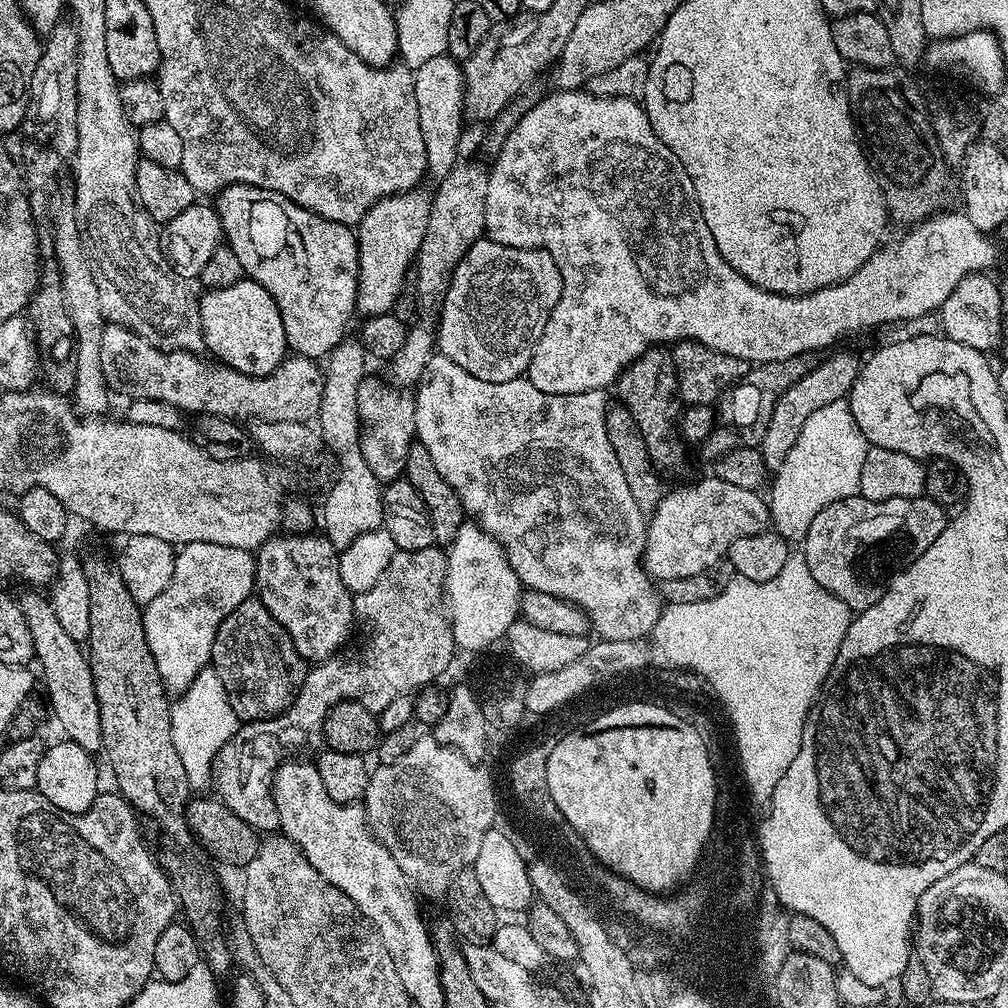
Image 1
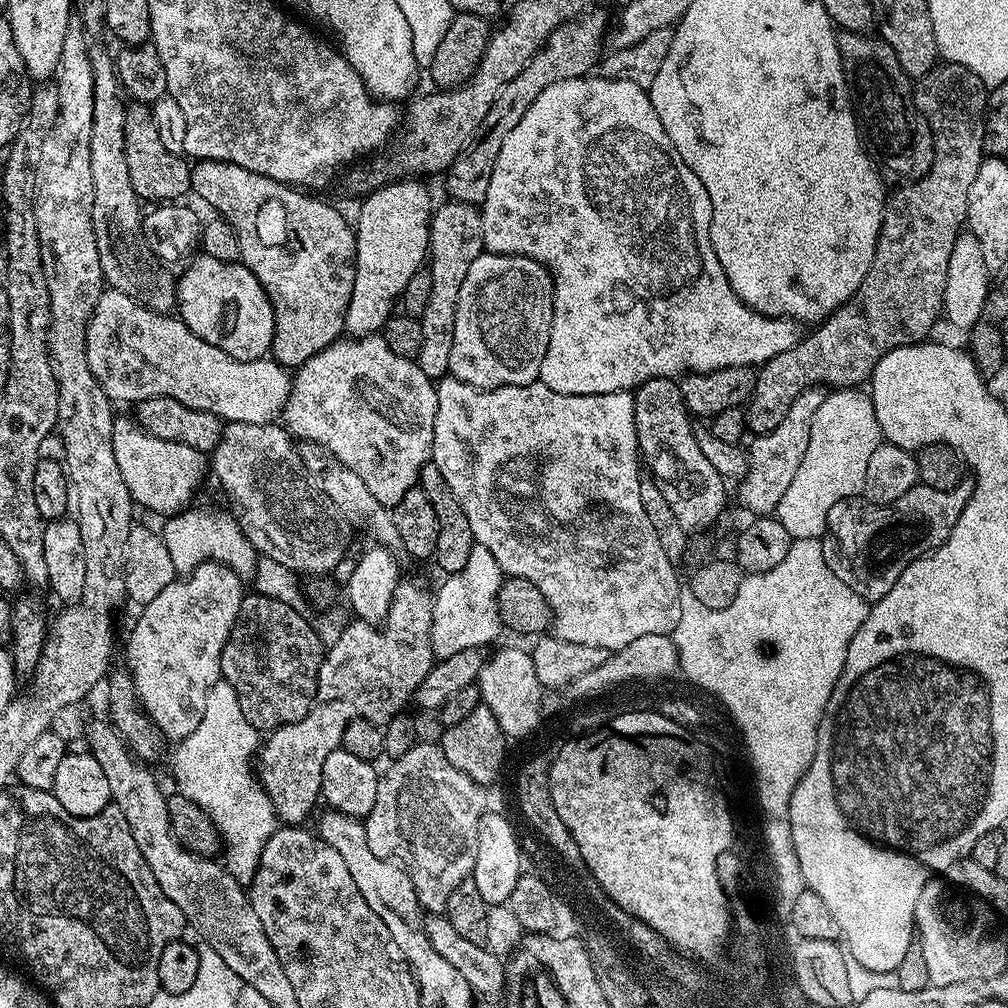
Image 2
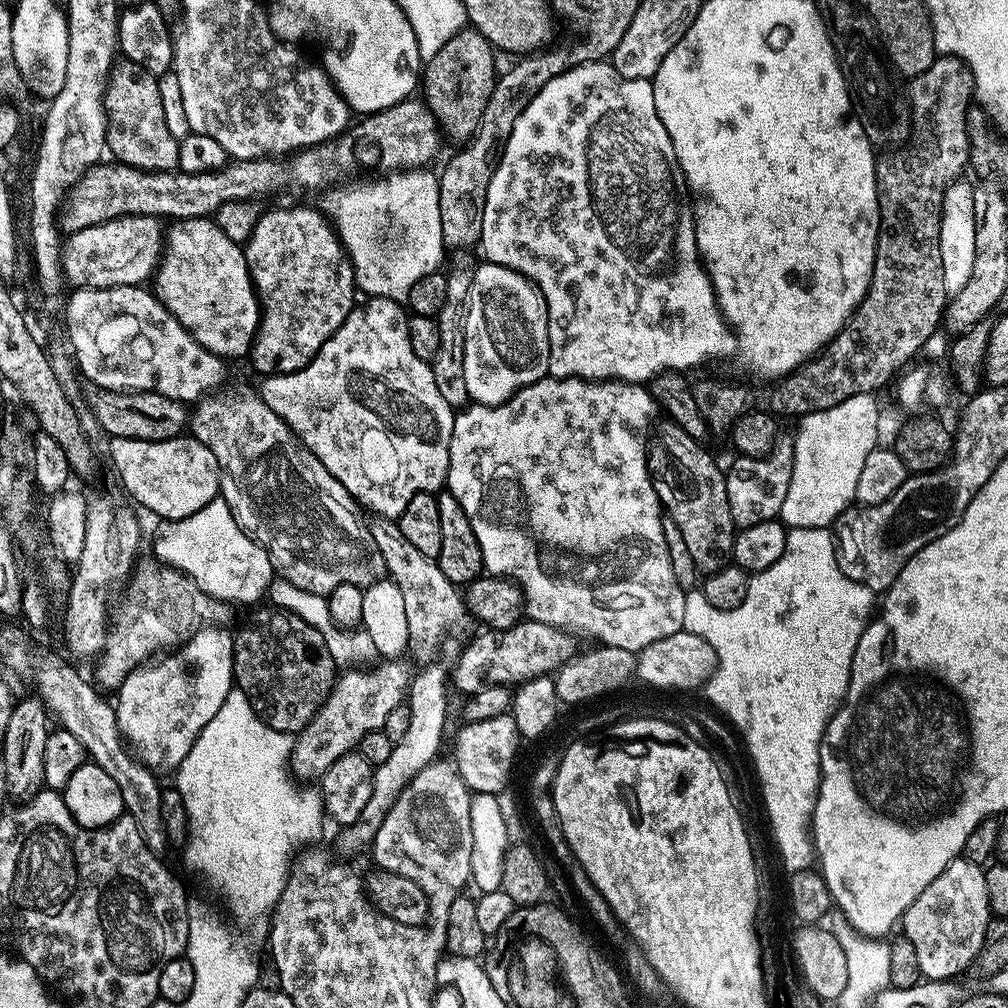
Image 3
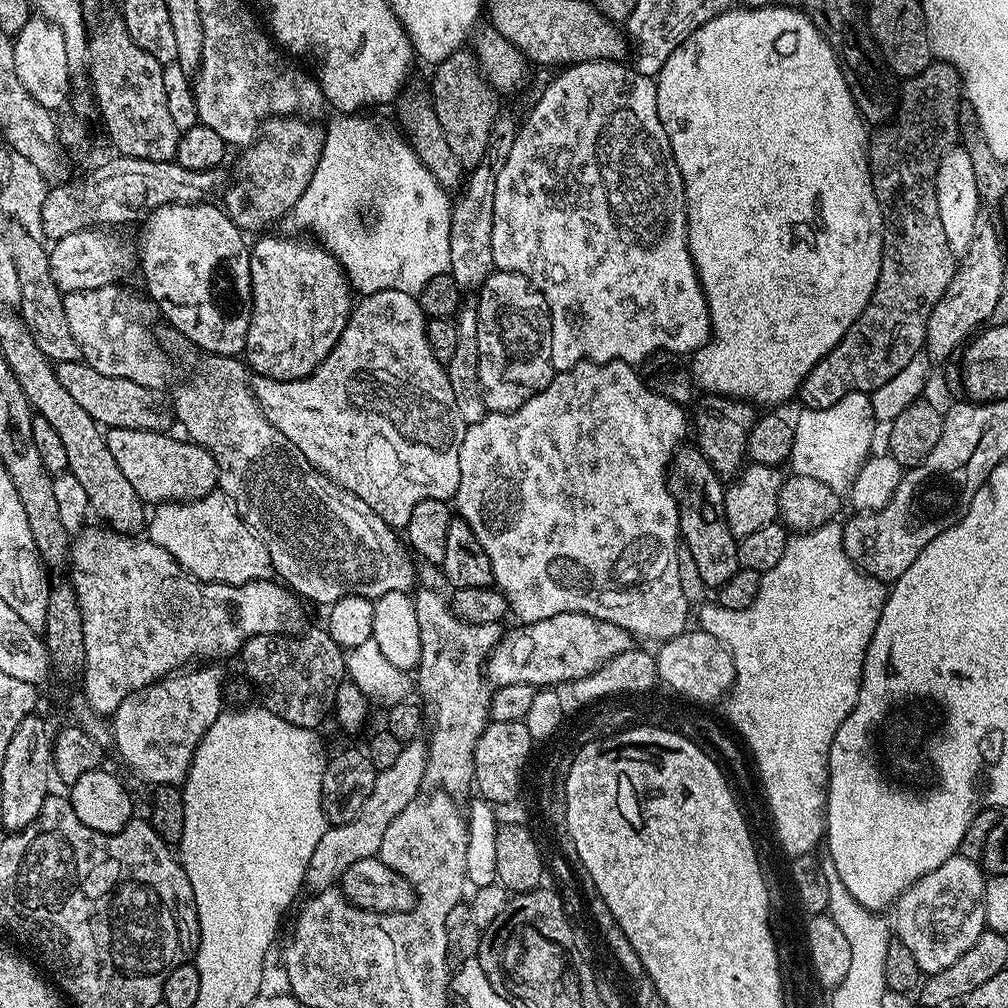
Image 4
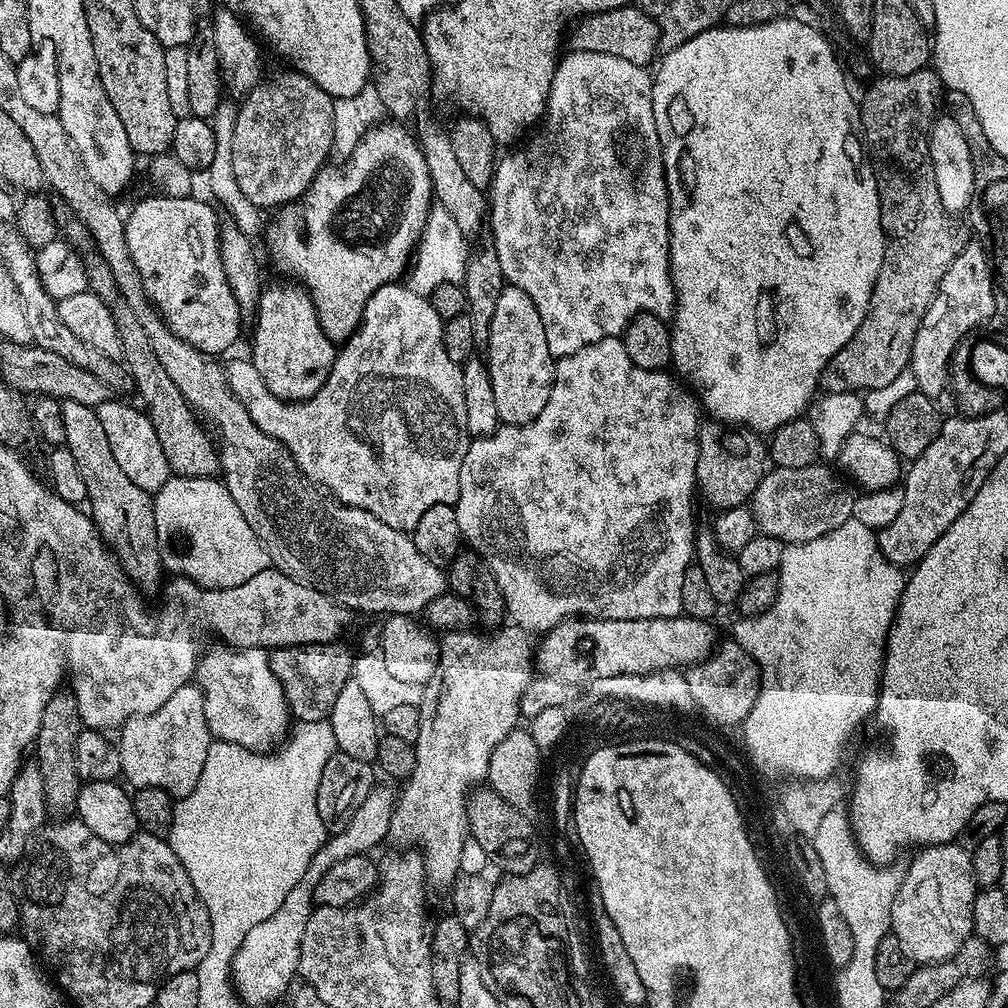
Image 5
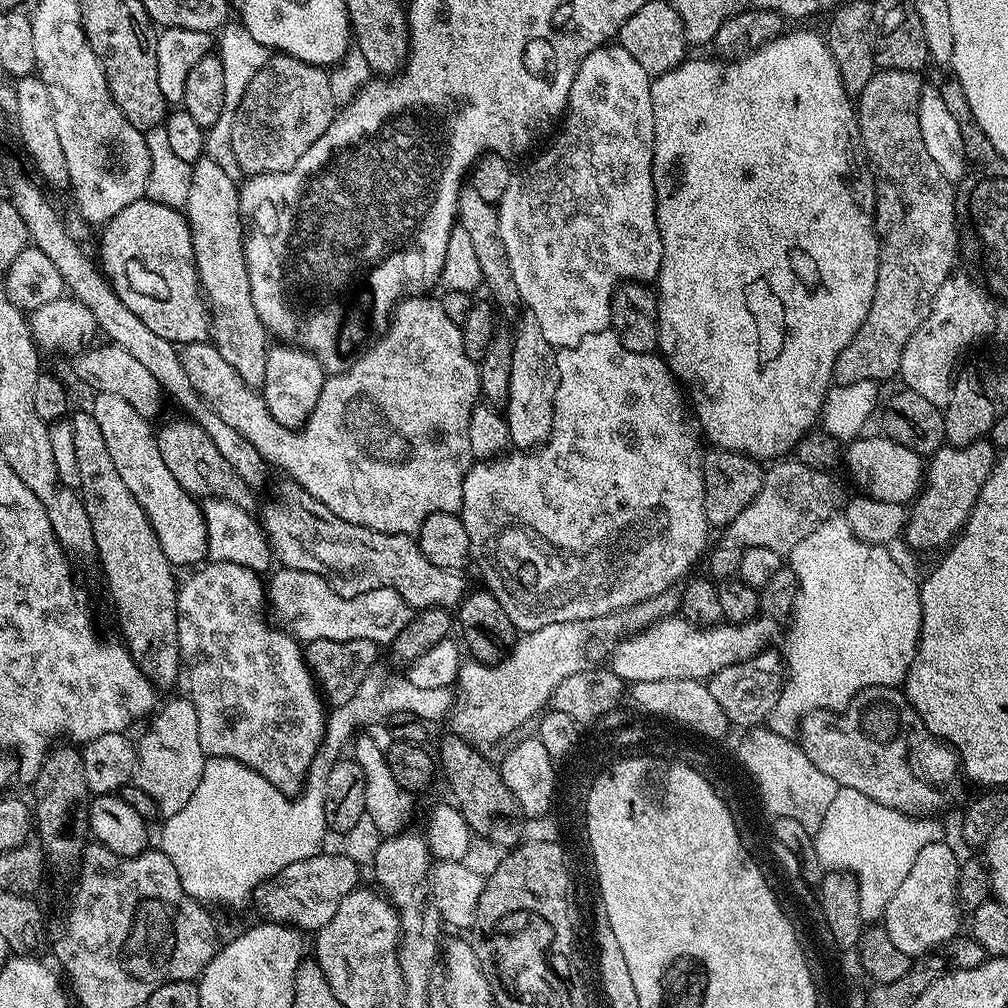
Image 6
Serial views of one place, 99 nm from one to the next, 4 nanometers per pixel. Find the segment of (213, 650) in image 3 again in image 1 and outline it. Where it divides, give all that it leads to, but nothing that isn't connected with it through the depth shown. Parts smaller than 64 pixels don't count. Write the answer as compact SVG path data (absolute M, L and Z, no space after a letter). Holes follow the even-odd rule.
M194 542L185 544L176 552L173 577L162 594L149 604L143 605L142 615L146 630L146 646L150 646L150 654L158 666L160 680L169 693L185 692L194 682L194 678L209 667L212 659L214 638L220 629L220 623L244 600L253 595L256 584L256 558L252 552L247 552L234 546L218 546L214 542Z

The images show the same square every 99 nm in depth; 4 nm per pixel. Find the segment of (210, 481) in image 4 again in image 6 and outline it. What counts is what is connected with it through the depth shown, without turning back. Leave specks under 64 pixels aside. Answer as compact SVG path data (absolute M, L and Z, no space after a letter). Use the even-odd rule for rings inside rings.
M96 392L93 397L90 411L94 422L98 422L98 427L102 429L102 434L106 438L106 447L110 450L110 458L114 462L114 467L118 469L122 482L126 482L126 487L136 495L138 502L145 506L153 506L152 504L159 502L160 496L164 500L172 499L176 503L168 508L168 520L172 524L178 523L188 512L188 536L161 535L160 545L168 555L168 561L174 566L199 565L208 551L207 523L204 521L199 503L192 503L194 505L189 510L186 505L180 504L186 500L186 493L173 482L170 470L166 470L166 462L162 462L162 454L158 454L158 442L153 425L148 425L151 423L140 416L138 410L130 406L130 402L125 402L114 394Z

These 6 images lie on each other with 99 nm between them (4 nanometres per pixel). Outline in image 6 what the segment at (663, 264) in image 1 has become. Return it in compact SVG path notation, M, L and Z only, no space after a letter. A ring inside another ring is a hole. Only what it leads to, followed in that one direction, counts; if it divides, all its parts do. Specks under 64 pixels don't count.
M605 46L596 48L590 54L586 54L586 58L578 66L578 72L574 74L574 82L570 90L570 98L568 99L568 107L566 115L563 117L562 125L564 129L560 132L560 137L549 146L548 152L541 154L537 160L529 162L525 168L516 168L510 178L510 184L506 186L506 194L502 194L499 204L496 205L496 213L498 214L498 234L502 238L502 246L506 246L506 258L510 258L510 274L514 274L514 283L518 286L518 294L520 295L521 305L526 309L527 315L533 316L538 322L542 334L546 337L546 342L550 342L552 347L559 350L562 348L573 348L578 346L578 342L582 342L582 338L586 338L590 334L598 334L599 332L609 331L612 315L610 314L610 306L612 305L612 296L617 288L625 282L652 282L660 272L660 263L662 262L662 238L658 230L658 218L656 217L656 195L654 194L654 174L652 173L652 163L654 162L654 110L650 102L650 90L652 89L652 80L648 72L642 70L642 66L638 66L638 62L634 58L634 54L630 54L624 48L619 46Z

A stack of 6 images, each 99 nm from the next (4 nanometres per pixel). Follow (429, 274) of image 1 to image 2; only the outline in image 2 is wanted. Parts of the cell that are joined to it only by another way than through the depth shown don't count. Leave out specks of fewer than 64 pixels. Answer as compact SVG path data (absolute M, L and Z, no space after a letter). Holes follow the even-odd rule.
M449 199L447 203L433 211L429 226L426 270L432 275L430 302L426 302L426 310L418 317L422 326L422 346L414 358L422 374L426 374L433 382L449 375L450 346L454 342L454 318L458 294L462 290L462 278L466 278L474 258L485 251L481 209L475 204L463 204L454 199Z

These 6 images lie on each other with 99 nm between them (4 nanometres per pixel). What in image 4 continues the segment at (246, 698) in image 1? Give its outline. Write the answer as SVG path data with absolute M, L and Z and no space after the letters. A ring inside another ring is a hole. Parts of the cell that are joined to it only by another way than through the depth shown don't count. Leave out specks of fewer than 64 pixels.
M323 627L301 631L299 634L258 634L241 646L238 661L244 667L244 676L260 691L268 711L299 728L319 729L319 724L329 718L336 703L338 686L346 679L345 653Z

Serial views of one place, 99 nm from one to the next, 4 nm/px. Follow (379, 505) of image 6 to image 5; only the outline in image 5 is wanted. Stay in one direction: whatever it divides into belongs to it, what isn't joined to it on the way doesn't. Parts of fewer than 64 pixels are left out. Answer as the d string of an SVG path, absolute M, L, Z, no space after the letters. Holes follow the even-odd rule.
M403 283L384 284L368 299L364 307L364 317L360 320L359 326L349 340L343 341L326 382L309 400L283 400L270 394L266 382L262 382L258 370L254 370L251 359L248 358L230 361L229 364L226 364L224 373L234 398L246 408L246 414L250 414L250 418L254 420L254 426L258 426L258 430L270 434L270 438L278 438L278 442L282 442L282 446L286 446L286 450L290 450L296 465L314 483L320 485L325 492L335 496L343 504L366 510L370 514L374 514L374 518L386 522L386 526L394 526L394 530L410 534L414 530L414 526L418 526L418 518L422 518L422 514L426 514L426 510L430 510L430 506L455 505L460 496L462 458L466 458L466 450L470 443L466 426L466 397L462 394L462 367L452 361L450 354L446 354L444 321L441 320L438 310L434 310L431 299L422 294L414 294L414 290L410 290Z

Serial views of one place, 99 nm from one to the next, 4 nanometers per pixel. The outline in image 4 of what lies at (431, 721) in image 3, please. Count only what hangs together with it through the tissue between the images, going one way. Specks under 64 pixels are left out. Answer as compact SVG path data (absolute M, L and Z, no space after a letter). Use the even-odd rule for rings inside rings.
M408 742L401 747L398 759L386 766L386 770L376 773L374 790L366 794L366 802L362 802L362 810L350 818L345 824L334 824L325 827L318 846L314 846L314 854L310 854L310 866L304 876L304 883L309 893L324 892L339 881L340 875L354 862L362 862L362 858L377 855L382 846L382 837L386 835L390 822L410 806L410 802L421 795L426 782L424 770L428 761L428 750L423 743Z

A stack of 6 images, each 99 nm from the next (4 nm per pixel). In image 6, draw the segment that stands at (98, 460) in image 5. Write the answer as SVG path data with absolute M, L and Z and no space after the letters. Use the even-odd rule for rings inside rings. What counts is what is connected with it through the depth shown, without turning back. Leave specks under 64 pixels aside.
M73 411L70 416L70 423L74 430L74 454L78 457L78 471L80 473L80 486L78 495L84 509L86 510L86 518L90 518L90 530L94 534L94 542L96 543L95 555L100 556L100 568L104 571L104 580L108 583L108 596L112 599L112 604L116 607L116 616L120 619L120 628L124 631L123 641L129 653L134 658L136 665L142 670L142 674L148 677L157 689L172 688L176 684L176 679L182 676L182 661L180 659L180 643L178 642L178 618L176 617L176 594L178 591L178 579L174 573L174 565L168 561L168 555L162 550L160 545L161 533L156 532L156 528L152 525L152 520L148 517L149 509L145 505L138 502L138 498L131 490L126 487L126 482L122 482L122 477L118 474L118 469L114 467L114 462L110 458L110 450L106 447L106 438L102 434L102 429L98 427L98 422L94 422L91 411L84 412Z

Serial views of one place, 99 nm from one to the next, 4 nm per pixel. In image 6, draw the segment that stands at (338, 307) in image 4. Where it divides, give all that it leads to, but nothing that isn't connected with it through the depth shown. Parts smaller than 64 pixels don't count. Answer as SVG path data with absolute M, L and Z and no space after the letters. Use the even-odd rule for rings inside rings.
M273 343L266 354L262 395L270 414L274 414L274 422L287 428L303 428L310 414L314 414L314 406L318 406L318 394L322 394L325 379L326 373L316 356L290 344Z

